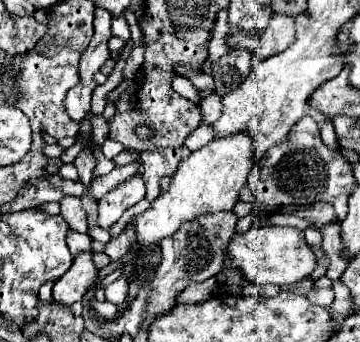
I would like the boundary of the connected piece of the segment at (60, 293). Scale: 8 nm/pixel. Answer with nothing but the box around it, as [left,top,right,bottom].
[53,253,97,305]

